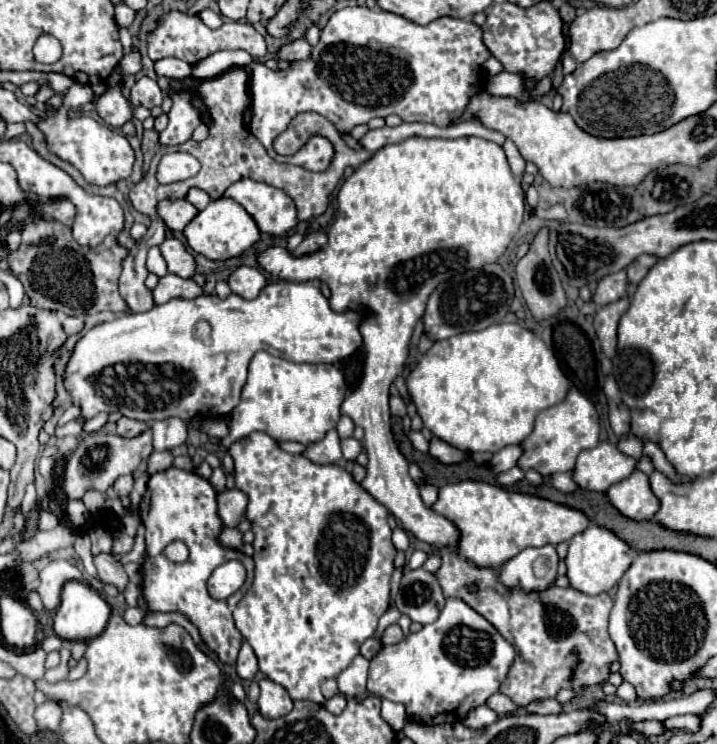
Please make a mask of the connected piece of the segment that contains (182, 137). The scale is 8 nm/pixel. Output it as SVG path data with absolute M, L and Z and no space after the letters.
M174 93L174 105L168 113L170 123L160 133L162 145L180 145L192 137L192 131L200 123L200 115L194 107L190 107L190 97L186 93Z

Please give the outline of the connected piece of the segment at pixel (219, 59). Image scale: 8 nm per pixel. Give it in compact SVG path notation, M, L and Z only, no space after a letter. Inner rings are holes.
M344 7L338 9L326 27L320 33L320 41L312 47L312 53L304 61L292 61L288 69L274 71L264 67L264 63L254 61L246 51L216 51L198 63L192 65L192 75L196 79L212 79L222 75L232 67L250 67L250 97L252 97L252 135L264 145L268 155L280 163L300 165L308 171L324 171L332 163L332 151L314 147L316 143L308 141L298 153L292 157L280 157L272 149L272 141L288 127L288 123L300 111L316 111L318 115L328 117L340 133L350 131L358 123L368 123L372 117L388 117L398 115L404 123L424 121L434 123L438 127L450 127L456 119L462 117L462 111L470 99L470 95L480 85L478 77L472 71L480 69L482 63L490 57L490 51L482 43L482 29L472 21L456 19L456 17L440 17L428 25L416 25L400 15L368 9L368 7Z

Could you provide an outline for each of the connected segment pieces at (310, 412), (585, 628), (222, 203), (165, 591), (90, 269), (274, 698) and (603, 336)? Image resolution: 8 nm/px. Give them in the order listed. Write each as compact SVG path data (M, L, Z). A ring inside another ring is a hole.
M258 351L248 367L248 381L242 389L242 399L232 411L230 433L222 439L224 447L248 437L254 431L266 431L278 441L316 443L328 429L334 429L340 419L340 405L346 397L344 373L336 365L308 365L284 361L266 351Z
M448 549L440 551L440 555L442 565L434 575L444 597L466 601L516 649L516 659L508 677L500 685L500 693L508 695L518 707L526 707L530 701L556 697L560 689L580 691L586 685L604 683L610 677L608 663L616 661L618 653L608 637L608 615L614 601L606 593L590 597L572 587L550 587L540 593L522 593L500 585L496 569L476 567ZM572 669L576 669L574 675L570 673Z
M222 197L216 201L210 201L208 207L204 211L200 211L184 229L186 241L188 245L214 261L226 261L230 257L238 257L244 251L248 251L258 239L260 239L260 229L256 225L256 221L246 213L244 207L236 205L236 201Z
M170 467L166 471L154 473L148 479L146 493L142 497L140 505L140 519L146 527L146 559L142 563L140 575L142 575L142 595L148 601L148 607L152 611L168 613L168 611L182 611L198 629L206 645L218 653L220 661L234 663L242 645L242 633L234 625L232 611L236 603L244 597L246 589L252 585L252 573L254 573L254 561L252 557L244 555L242 551L224 549L218 545L216 537L222 531L222 521L216 511L216 491L214 487L202 479L196 473L182 471L176 467ZM182 539L188 549L190 557L184 563L172 563L162 555L162 549L174 541ZM228 559L238 559L248 575L246 583L240 591L230 595L224 601L214 601L206 591L206 581L210 573L226 563Z
M46 221L34 223L38 223L34 231L32 225L22 229L22 245L16 253L10 253L10 267L24 283L24 289L36 307L54 309L66 315L128 311L126 301L118 293L122 259L128 251L120 247L114 237L106 237L98 247L82 247L74 241L70 227Z
M260 679L260 699L258 699L258 709L264 717L276 719L284 717L292 711L292 697L288 697L288 691L282 685L276 685L272 679Z
M622 297L614 303L600 307L594 317L594 329L596 329L596 335L600 339L600 345L602 345L602 351L606 357L612 357L616 353L616 329L618 329L618 321L620 321L622 313L628 309L628 305L630 305L628 297Z

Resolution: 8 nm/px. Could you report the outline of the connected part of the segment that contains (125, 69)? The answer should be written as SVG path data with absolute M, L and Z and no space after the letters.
M130 53L122 59L122 75L136 75L140 71L140 53Z

